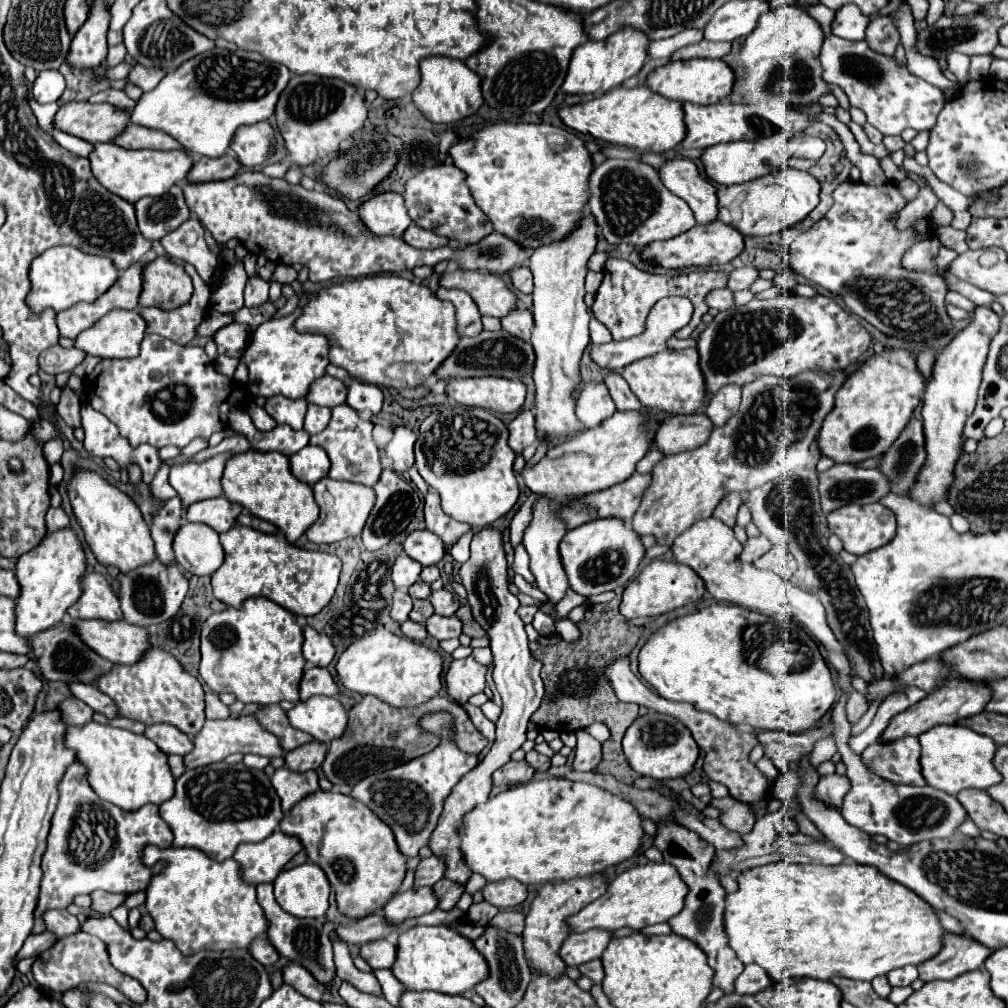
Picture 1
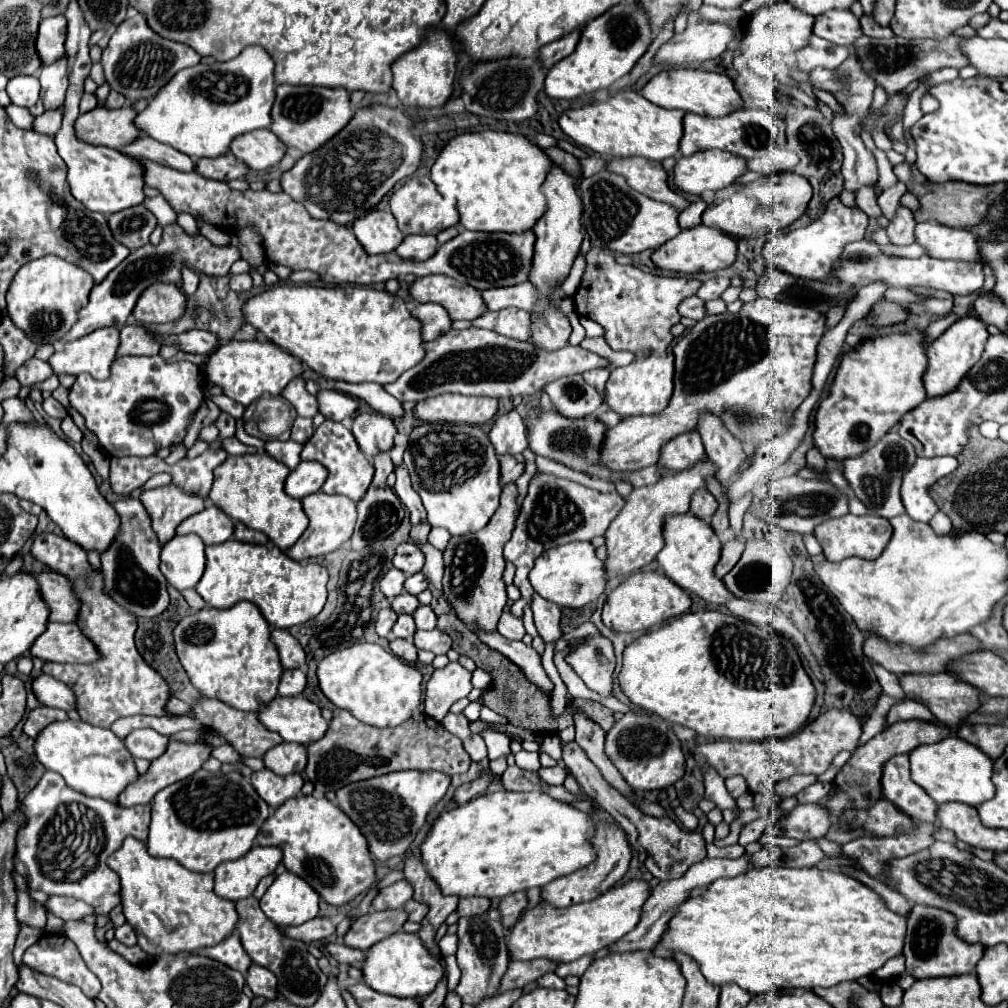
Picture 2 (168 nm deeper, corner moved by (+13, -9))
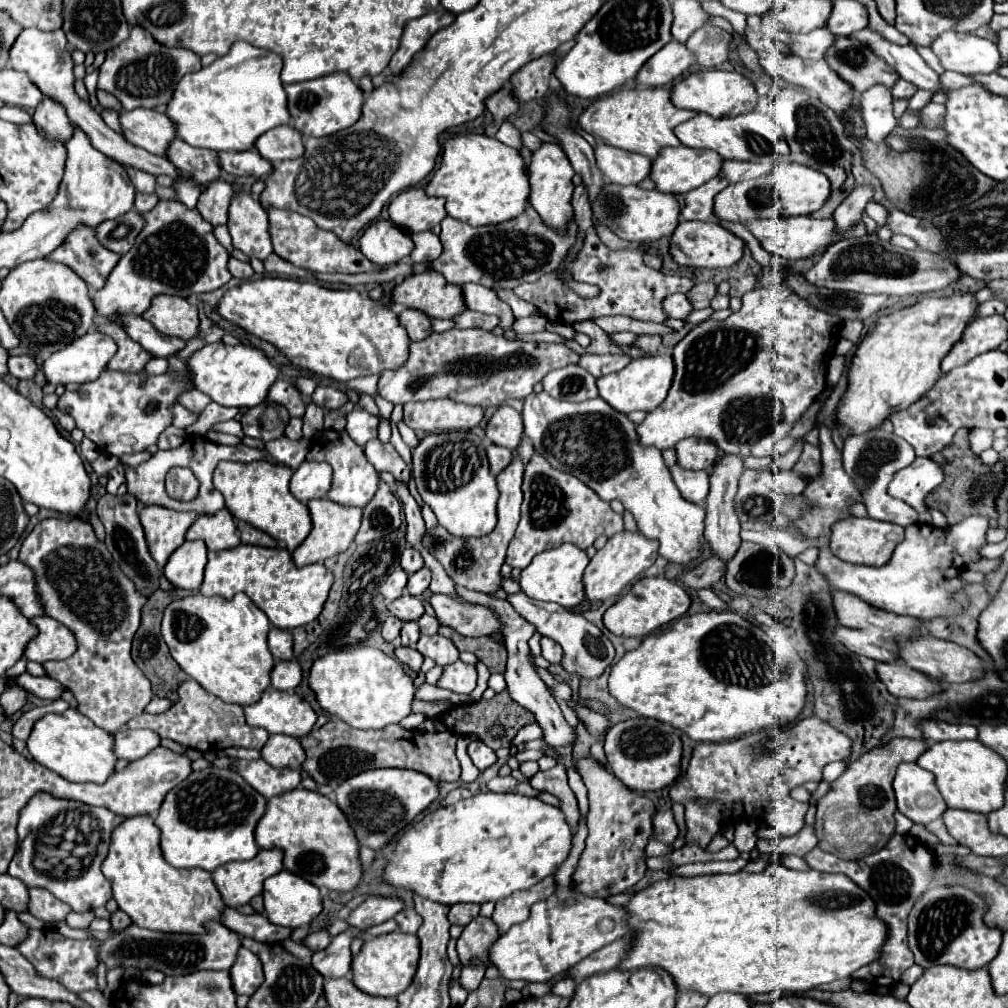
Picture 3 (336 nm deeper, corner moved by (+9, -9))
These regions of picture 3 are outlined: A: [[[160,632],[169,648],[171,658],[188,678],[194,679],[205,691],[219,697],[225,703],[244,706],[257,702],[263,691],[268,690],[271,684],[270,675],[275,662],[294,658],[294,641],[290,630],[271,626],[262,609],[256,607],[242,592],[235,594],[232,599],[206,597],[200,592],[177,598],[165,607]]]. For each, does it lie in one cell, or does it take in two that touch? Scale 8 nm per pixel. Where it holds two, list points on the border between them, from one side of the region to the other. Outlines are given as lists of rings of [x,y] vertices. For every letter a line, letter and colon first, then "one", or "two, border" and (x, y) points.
A: two, border (271, 626), (266, 634), (266, 642), (268, 651), (276, 660)

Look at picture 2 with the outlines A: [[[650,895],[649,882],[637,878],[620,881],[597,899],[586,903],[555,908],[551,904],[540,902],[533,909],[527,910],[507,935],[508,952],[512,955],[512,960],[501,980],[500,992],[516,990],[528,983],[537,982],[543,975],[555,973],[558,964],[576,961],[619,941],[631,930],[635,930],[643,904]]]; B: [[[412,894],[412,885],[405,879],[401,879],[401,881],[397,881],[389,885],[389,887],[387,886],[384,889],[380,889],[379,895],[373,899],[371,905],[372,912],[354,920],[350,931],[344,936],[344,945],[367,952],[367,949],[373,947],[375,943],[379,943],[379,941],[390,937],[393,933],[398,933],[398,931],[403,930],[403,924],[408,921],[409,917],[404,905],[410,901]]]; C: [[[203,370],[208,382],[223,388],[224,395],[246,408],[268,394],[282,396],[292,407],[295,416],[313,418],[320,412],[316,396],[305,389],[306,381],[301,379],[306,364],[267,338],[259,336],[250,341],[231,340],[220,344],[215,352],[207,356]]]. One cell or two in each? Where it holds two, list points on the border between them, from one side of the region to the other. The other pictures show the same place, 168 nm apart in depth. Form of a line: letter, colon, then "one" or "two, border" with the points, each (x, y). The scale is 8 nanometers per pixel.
A: two, border (512, 960), (528, 961), (531, 958), (543, 957), (557, 964)
B: two, border (403, 908), (387, 908), (372, 910)
C: two, border (300, 378), (295, 377), (282, 390), (282, 395)

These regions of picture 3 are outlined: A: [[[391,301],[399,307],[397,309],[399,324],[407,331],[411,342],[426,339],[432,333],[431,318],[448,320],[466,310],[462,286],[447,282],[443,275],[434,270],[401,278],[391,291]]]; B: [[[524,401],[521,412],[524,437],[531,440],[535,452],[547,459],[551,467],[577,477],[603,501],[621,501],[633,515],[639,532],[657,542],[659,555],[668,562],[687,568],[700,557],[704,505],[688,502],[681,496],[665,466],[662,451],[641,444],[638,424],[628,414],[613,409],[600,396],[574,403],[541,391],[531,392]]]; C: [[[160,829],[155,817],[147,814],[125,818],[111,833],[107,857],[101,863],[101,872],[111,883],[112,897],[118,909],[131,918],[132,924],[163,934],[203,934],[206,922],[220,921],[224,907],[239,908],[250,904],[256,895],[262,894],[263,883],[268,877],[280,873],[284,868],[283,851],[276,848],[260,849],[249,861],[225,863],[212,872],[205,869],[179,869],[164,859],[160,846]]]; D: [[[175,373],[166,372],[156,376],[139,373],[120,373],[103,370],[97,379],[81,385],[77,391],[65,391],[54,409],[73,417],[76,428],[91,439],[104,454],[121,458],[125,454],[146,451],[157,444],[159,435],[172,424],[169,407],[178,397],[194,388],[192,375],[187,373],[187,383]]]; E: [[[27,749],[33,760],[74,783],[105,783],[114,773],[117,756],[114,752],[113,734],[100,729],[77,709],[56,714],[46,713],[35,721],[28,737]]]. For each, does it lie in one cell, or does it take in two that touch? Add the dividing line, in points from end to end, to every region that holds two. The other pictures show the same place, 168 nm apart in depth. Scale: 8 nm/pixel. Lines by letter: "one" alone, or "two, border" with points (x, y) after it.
A: two, border (399, 307), (418, 309), (430, 318)
B: one
C: two, border (212, 872), (211, 877), (214, 885), (226, 905)
D: one
E: one

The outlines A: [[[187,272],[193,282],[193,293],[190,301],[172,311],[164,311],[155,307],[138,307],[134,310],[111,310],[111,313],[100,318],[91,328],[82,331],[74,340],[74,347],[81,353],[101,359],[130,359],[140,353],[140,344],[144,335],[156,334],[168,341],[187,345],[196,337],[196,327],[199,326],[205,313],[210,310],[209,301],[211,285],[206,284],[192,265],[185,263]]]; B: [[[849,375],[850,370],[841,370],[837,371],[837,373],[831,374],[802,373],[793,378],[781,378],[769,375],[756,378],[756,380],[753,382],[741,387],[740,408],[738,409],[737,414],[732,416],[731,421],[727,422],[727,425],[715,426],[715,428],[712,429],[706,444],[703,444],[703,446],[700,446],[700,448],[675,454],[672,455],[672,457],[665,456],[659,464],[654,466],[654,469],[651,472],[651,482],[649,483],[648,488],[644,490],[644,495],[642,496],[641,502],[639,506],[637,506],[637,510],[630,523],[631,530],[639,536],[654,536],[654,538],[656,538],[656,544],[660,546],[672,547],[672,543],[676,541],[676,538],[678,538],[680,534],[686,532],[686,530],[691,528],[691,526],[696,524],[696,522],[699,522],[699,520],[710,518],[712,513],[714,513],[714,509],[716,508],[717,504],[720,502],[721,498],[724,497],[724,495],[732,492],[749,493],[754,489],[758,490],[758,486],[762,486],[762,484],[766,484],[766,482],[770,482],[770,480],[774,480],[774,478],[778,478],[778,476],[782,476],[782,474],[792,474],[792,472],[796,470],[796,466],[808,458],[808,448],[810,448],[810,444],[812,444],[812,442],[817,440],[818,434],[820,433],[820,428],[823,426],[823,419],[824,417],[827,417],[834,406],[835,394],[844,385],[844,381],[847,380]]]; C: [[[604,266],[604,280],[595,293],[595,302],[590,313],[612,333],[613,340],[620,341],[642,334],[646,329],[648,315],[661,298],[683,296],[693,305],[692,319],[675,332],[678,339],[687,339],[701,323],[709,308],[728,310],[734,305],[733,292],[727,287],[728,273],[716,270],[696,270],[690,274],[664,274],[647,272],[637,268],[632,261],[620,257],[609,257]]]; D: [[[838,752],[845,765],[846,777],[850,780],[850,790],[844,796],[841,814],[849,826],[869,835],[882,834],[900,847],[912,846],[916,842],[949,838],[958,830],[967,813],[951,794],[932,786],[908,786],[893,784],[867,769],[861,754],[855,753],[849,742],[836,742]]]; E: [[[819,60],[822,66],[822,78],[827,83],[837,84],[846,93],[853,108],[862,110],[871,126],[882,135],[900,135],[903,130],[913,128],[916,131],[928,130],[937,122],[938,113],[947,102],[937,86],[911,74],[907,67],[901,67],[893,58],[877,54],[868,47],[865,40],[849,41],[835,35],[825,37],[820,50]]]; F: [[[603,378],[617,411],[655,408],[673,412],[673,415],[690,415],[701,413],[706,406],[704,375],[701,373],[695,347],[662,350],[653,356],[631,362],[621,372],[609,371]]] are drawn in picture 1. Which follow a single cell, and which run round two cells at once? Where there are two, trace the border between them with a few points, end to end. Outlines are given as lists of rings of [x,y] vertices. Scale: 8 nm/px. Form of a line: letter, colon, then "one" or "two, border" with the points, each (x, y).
A: two, border (138, 308), (139, 315), (146, 324), (146, 333)
B: one
C: two, border (727, 287), (714, 288), (705, 296), (705, 303), (709, 307)
D: one
E: one
F: two, border (620, 372), (631, 391), (645, 408)

